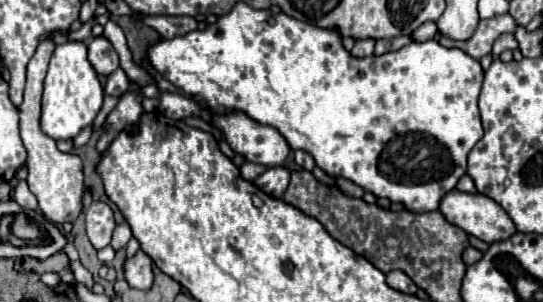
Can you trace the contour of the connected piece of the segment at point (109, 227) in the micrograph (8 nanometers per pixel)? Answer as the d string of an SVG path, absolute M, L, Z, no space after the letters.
M93 201L89 209L85 211L85 223L87 223L87 237L93 243L95 249L103 249L111 243L111 235L115 229L113 211L103 201Z

